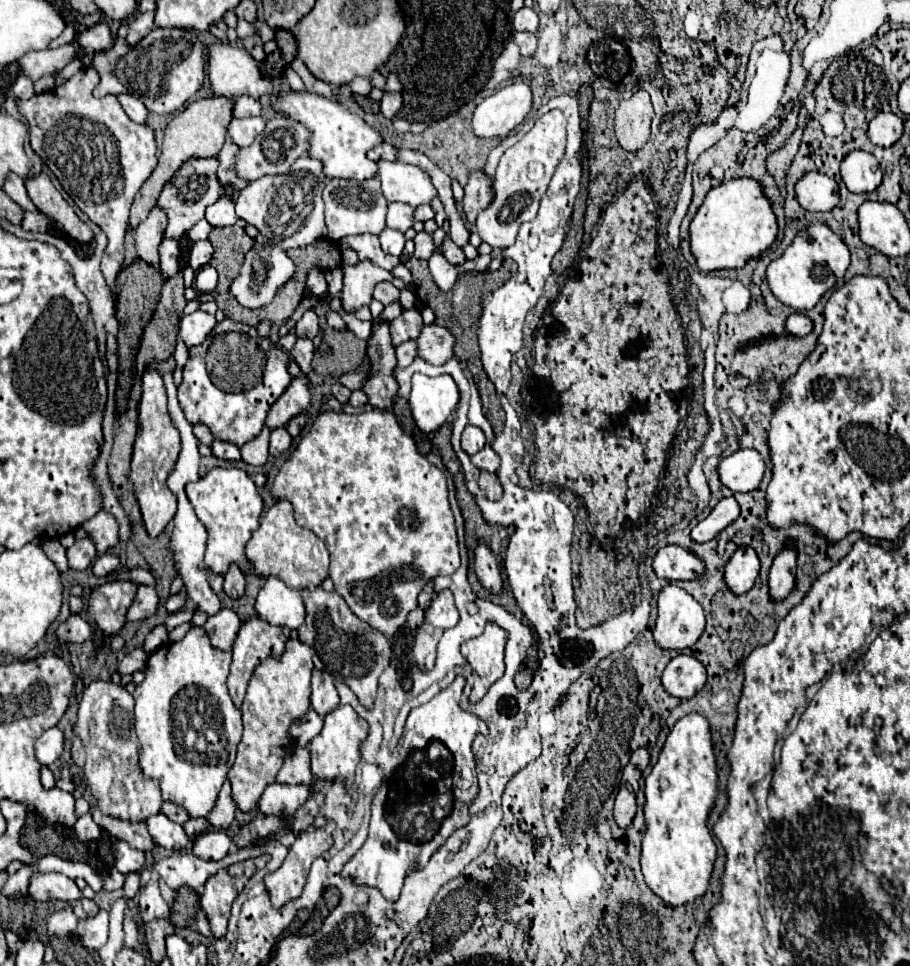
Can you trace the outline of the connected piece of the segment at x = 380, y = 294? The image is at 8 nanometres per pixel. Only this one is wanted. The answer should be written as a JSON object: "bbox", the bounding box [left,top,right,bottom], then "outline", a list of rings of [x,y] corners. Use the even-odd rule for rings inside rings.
{"bbox":[373,282,399,306],"outline":[[[379,282],[379,284],[375,286],[375,290],[373,290],[373,298],[387,306],[387,304],[399,300],[399,290],[397,290],[391,282]]]}

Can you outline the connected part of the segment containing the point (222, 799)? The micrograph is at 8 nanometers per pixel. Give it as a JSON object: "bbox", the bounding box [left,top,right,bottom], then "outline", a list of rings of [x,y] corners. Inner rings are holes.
{"bbox":[207,780,237,830],"outline":[[[227,780],[219,792],[215,808],[207,816],[207,822],[217,830],[227,830],[235,818],[235,810],[237,810],[237,806],[231,798],[231,782]]]}

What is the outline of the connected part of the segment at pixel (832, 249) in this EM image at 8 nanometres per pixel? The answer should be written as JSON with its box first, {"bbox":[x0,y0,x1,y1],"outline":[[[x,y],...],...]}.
{"bbox":[767,222,849,312],"outline":[[[811,222],[795,236],[783,256],[779,256],[767,266],[767,284],[775,298],[779,298],[783,304],[799,312],[807,312],[819,302],[819,298],[827,290],[831,290],[837,282],[843,280],[847,266],[849,248],[843,244],[843,240],[827,224]]]}

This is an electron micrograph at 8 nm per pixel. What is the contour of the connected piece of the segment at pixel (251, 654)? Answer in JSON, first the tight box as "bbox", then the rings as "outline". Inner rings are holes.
{"bbox":[227,618,291,708],"outline":[[[251,618],[251,620],[243,622],[243,626],[239,628],[237,638],[233,642],[233,662],[231,662],[231,674],[227,678],[227,688],[229,688],[229,694],[237,708],[243,702],[243,692],[247,690],[247,680],[251,678],[255,664],[259,664],[259,660],[265,660],[267,656],[281,656],[285,642],[289,640],[289,632],[291,632],[289,628],[271,626],[263,618]]]}

